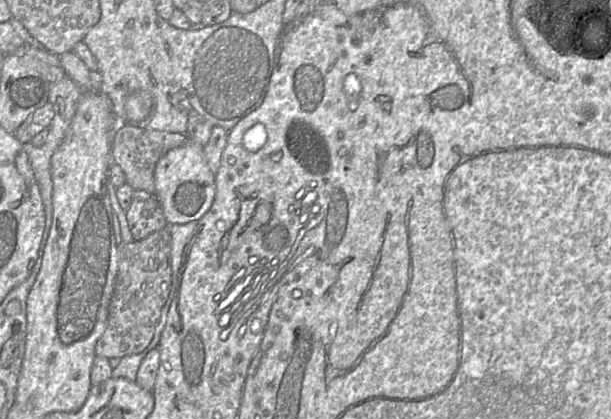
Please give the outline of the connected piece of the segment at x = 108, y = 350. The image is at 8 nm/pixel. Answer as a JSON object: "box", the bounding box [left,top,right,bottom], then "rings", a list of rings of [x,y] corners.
{"box":[95,228,171,359],"rings":[[[166,228],[141,240],[117,245],[119,262],[107,325],[95,353],[108,359],[141,353],[151,342],[161,310],[171,289],[171,235]]]}

